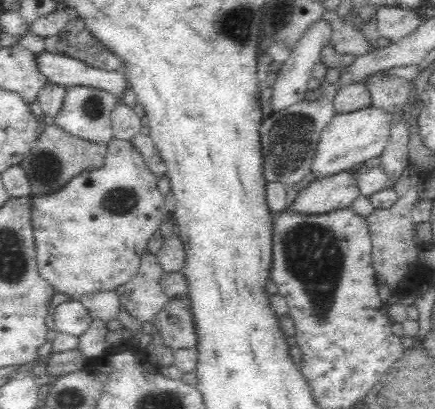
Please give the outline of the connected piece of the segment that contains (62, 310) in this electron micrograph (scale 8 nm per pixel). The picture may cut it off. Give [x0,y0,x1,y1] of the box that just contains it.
[51,298,95,337]

